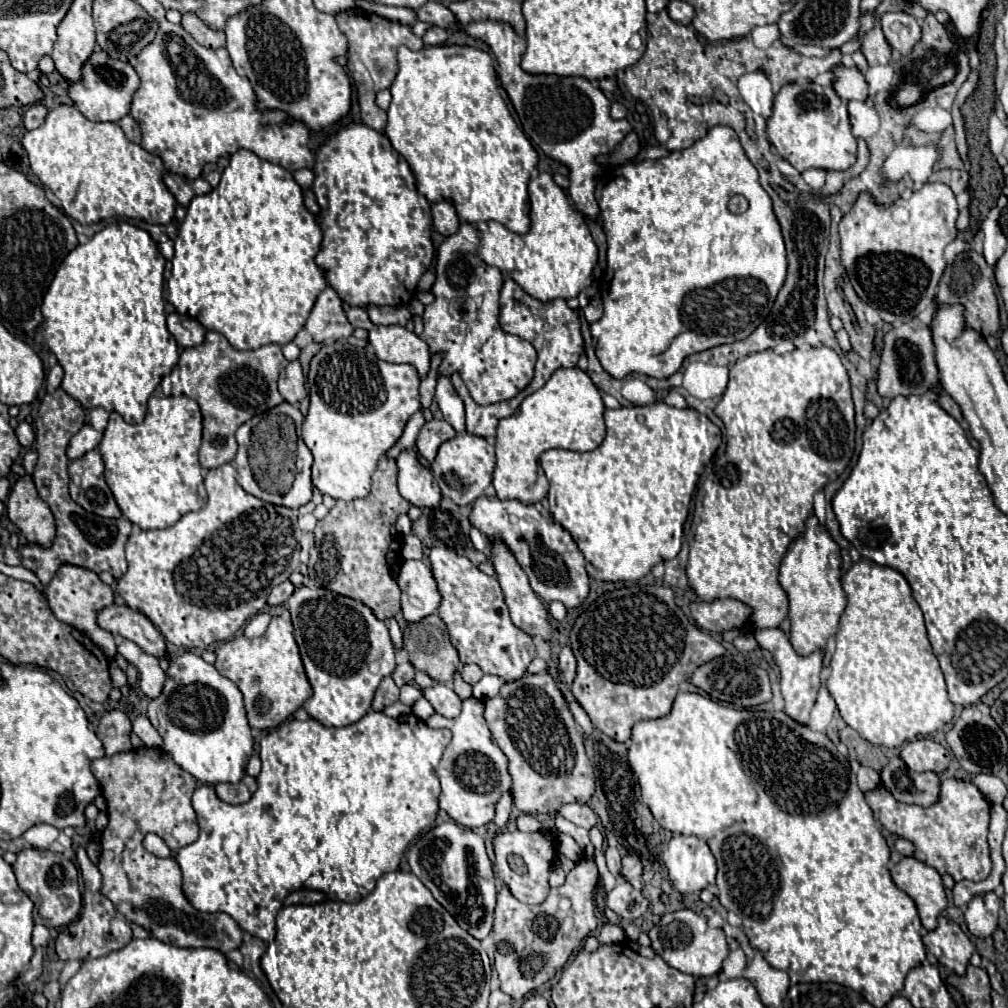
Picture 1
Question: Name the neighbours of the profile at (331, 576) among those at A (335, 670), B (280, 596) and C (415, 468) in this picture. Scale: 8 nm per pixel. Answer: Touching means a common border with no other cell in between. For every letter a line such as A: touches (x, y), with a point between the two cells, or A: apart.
A: touches (351, 598)
B: apart
C: touches (397, 484)

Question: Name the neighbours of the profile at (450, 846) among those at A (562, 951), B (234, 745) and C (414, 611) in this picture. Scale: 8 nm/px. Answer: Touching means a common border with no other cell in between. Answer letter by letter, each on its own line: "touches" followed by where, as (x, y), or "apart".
A: touches (493, 911)
B: apart
C: apart

